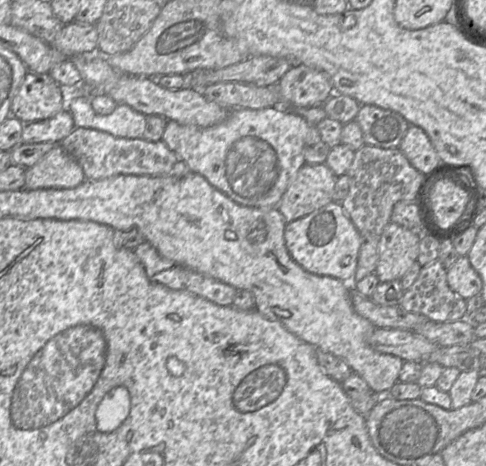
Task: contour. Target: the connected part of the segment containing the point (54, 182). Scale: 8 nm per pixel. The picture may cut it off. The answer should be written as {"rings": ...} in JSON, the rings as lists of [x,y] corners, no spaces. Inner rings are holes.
{"rings":[[[58,144],[26,169],[24,189],[72,189],[85,180],[82,167]]]}

